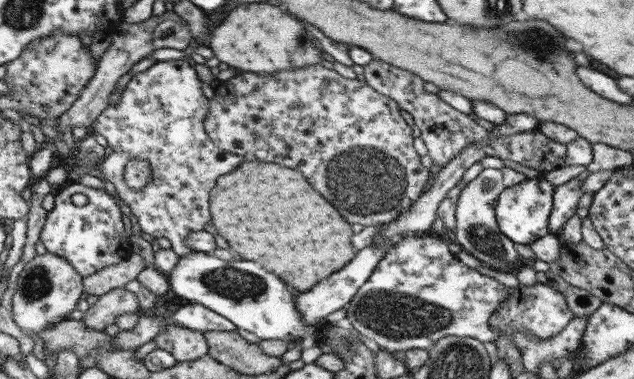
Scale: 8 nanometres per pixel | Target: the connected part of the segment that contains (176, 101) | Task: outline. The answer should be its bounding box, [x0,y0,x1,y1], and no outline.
[92,60,244,257]

